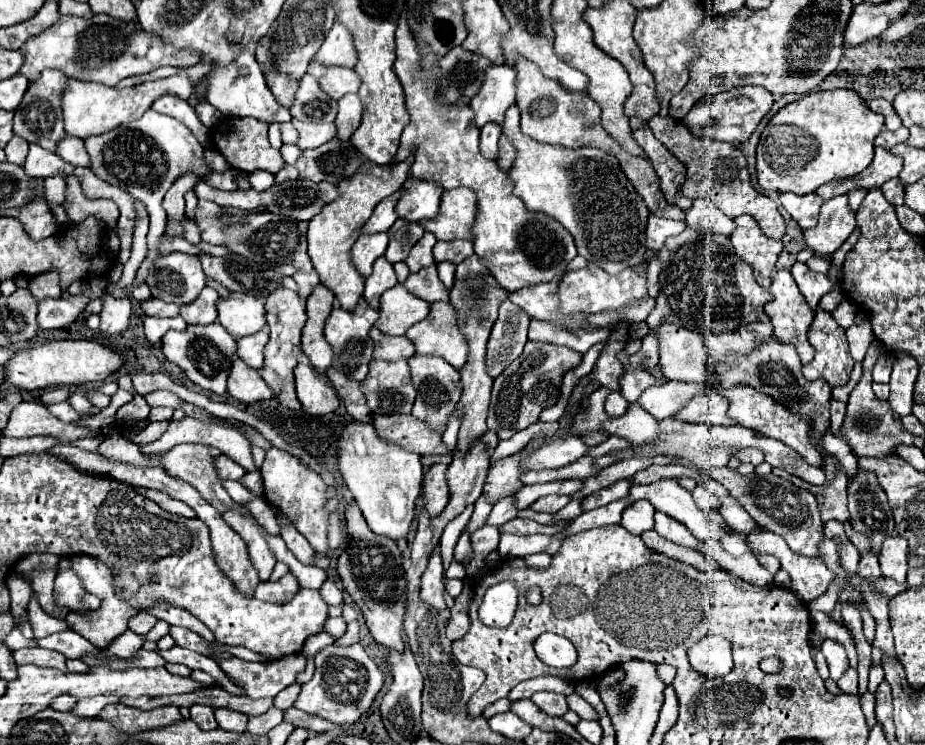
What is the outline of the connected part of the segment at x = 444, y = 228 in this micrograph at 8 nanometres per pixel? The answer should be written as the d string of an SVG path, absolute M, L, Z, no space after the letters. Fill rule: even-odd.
M468 187L444 191L438 219L422 219L422 227L436 239L472 239L472 223L476 215L476 195Z

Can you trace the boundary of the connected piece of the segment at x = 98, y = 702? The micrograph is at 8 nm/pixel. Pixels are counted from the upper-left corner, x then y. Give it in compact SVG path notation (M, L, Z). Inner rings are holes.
M92 697L92 699L80 699L74 709L70 711L72 715L78 717L96 717L100 713L100 709L108 703L118 703L116 697Z

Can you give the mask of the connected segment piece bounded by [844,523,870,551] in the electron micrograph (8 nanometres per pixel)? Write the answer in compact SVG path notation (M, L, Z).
M846 523L846 525L844 525L844 529L846 529L846 535L852 539L852 543L856 545L856 549L858 549L858 551L868 551L868 549L870 549L868 539L866 539L862 533L856 533L856 531L852 529L852 525L850 525L850 523Z

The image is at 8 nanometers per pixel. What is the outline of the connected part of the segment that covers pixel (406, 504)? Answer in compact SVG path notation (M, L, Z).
M352 421L344 425L338 439L338 465L370 529L394 541L404 539L414 519L414 501L422 489L420 457L384 443L370 423Z

